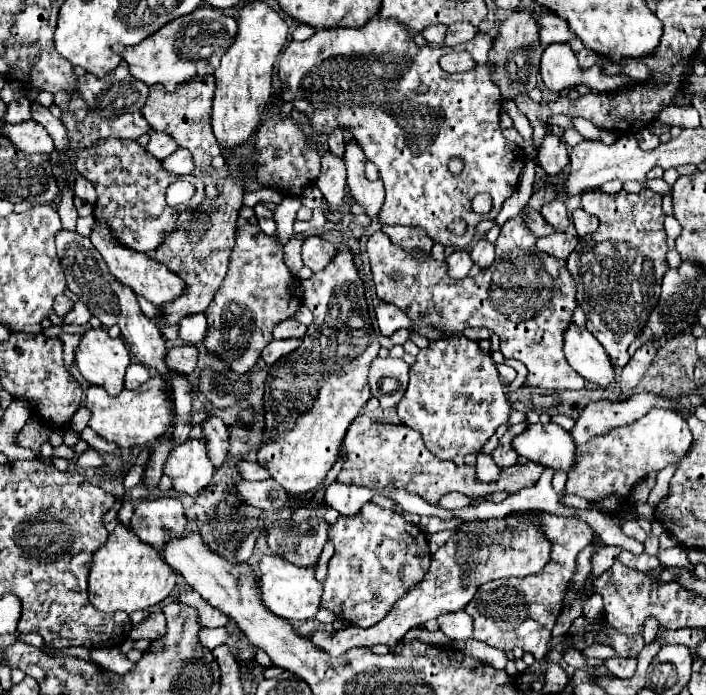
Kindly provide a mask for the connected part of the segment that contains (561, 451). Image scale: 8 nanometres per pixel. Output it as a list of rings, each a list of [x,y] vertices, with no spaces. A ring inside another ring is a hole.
[[[531,424],[523,434],[513,438],[519,456],[553,470],[569,472],[577,464],[577,446],[567,430],[549,424]]]

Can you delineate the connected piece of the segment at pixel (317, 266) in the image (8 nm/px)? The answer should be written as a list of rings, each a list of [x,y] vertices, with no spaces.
[[[307,236],[301,246],[303,264],[309,266],[313,272],[321,272],[331,262],[335,252],[337,248],[329,240],[323,240],[319,236]]]

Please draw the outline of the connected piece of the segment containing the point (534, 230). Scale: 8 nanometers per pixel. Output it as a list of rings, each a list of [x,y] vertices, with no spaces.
[[[529,210],[527,214],[523,214],[525,216],[525,222],[527,222],[527,228],[531,230],[531,234],[533,236],[549,236],[549,234],[553,234],[555,230],[547,224],[547,222],[543,222],[543,216],[539,214],[539,212],[535,212],[535,210]]]

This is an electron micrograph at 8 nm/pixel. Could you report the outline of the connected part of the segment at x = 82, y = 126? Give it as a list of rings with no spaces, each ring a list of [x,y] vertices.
[[[123,68],[113,70],[105,78],[95,78],[93,74],[83,74],[77,78],[75,90],[87,104],[87,116],[81,122],[75,122],[75,118],[69,114],[69,96],[63,96],[63,90],[55,94],[55,104],[63,112],[61,120],[69,132],[69,142],[71,142],[73,152],[95,144],[99,138],[115,136],[115,138],[137,140],[139,136],[149,132],[149,124],[145,122],[145,118],[141,114],[141,108],[147,100],[149,88],[141,80],[131,78],[129,72],[123,72]]]

